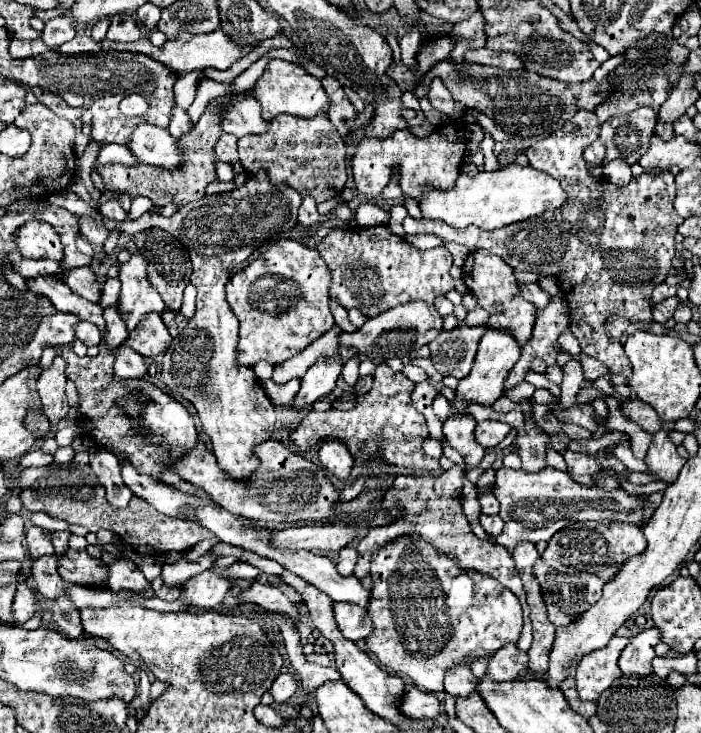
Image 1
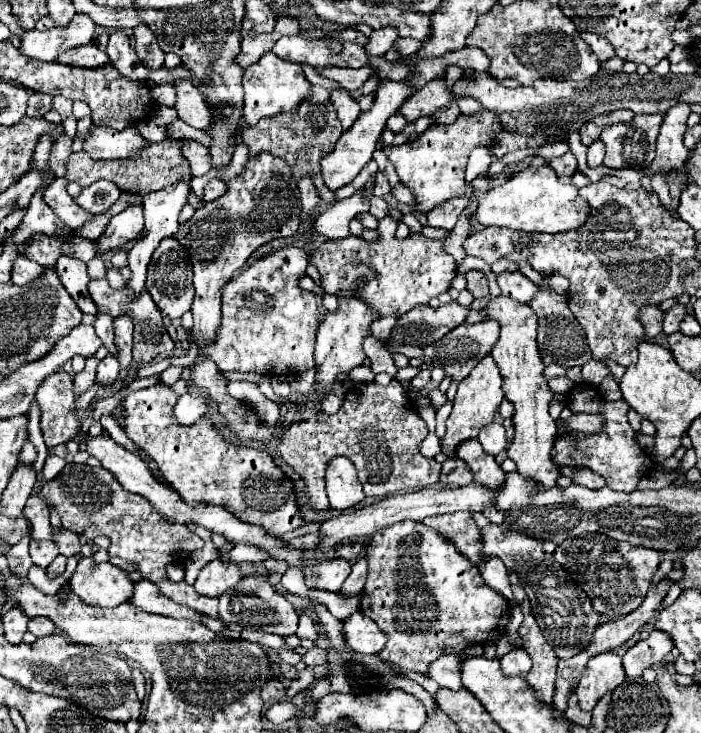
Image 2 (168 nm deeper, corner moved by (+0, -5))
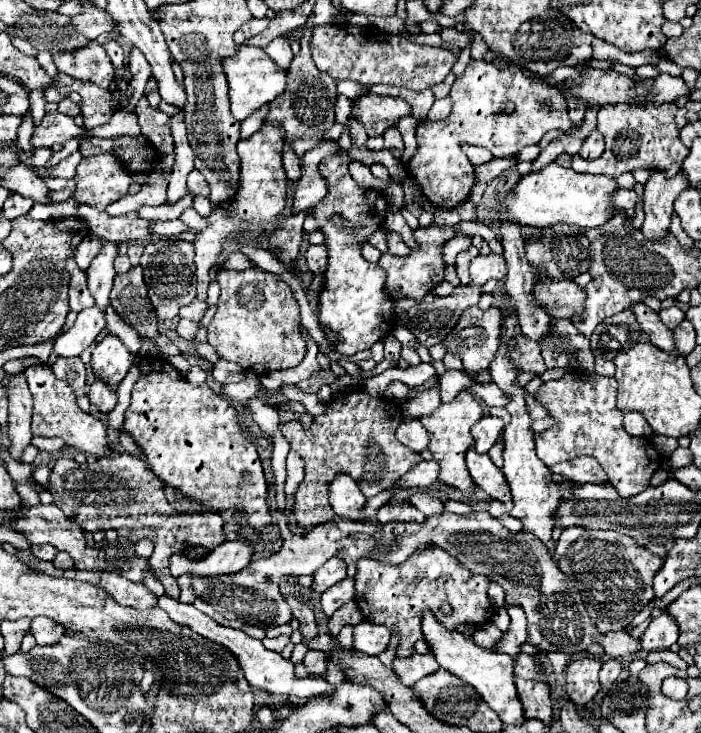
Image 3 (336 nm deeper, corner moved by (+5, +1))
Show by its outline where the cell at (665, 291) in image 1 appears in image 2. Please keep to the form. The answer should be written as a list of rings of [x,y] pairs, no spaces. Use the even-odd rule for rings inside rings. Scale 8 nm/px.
[[[648,304],[648,306],[644,306],[644,310],[640,310],[640,322],[646,328],[646,340],[650,340],[662,332],[662,318],[664,318],[664,312],[658,306]]]

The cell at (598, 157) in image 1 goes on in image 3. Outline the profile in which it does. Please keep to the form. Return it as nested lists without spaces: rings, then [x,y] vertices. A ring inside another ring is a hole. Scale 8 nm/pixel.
[[[593,130],[593,132],[585,138],[579,154],[581,154],[581,158],[585,158],[585,160],[595,160],[595,158],[599,158],[599,156],[603,154],[603,148],[605,148],[605,146],[603,146],[603,136],[601,136],[601,132],[599,132],[599,130]]]

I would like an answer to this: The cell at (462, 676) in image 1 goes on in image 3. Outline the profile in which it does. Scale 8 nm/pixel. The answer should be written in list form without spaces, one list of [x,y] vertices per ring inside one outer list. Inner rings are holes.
[[[411,654],[407,658],[395,658],[393,660],[393,672],[399,676],[401,684],[415,684],[427,674],[433,674],[439,670],[439,664],[435,662],[433,654]]]

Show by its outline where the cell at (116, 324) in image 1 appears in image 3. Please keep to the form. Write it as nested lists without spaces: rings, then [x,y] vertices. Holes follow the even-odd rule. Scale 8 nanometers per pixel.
[[[95,380],[91,384],[89,400],[91,400],[91,406],[97,408],[97,412],[109,414],[115,408],[115,404],[117,404],[117,394],[113,390],[109,390],[101,380]]]

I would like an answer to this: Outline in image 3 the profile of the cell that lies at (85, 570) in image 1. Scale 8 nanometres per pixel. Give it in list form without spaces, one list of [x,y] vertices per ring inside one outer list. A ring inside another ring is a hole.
[[[101,572],[101,588],[111,594],[121,606],[133,606],[141,610],[157,606],[157,596],[149,588],[145,588],[143,584],[135,584],[117,572]]]

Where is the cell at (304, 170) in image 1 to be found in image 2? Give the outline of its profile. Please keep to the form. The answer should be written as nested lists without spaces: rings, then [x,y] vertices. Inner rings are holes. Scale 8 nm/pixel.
[[[312,86],[312,94],[300,104],[300,112],[294,114],[278,114],[276,118],[264,118],[256,126],[248,126],[240,134],[240,142],[244,142],[250,150],[248,158],[260,156],[260,152],[272,152],[274,156],[280,156],[288,162],[292,176],[296,180],[308,176],[312,178],[318,196],[324,204],[336,202],[336,192],[328,190],[324,186],[324,180],[320,178],[320,160],[332,152],[332,146],[336,146],[338,138],[342,136],[342,124],[336,118],[336,112],[330,104],[330,90],[322,86]]]

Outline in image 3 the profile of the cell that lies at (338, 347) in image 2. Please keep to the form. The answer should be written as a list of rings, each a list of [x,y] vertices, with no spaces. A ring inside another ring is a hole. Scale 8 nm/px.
[[[345,154],[329,156],[319,164],[319,174],[327,180],[327,196],[313,208],[317,230],[325,234],[325,246],[329,254],[327,270],[323,276],[323,290],[319,296],[319,322],[341,334],[341,342],[335,350],[343,356],[353,356],[361,350],[369,350],[383,338],[395,324],[393,300],[385,294],[387,274],[379,264],[371,264],[363,258],[361,246],[385,224],[389,210],[387,198],[375,188],[359,188],[349,174],[351,158]],[[339,216],[343,222],[333,224],[331,218]]]

